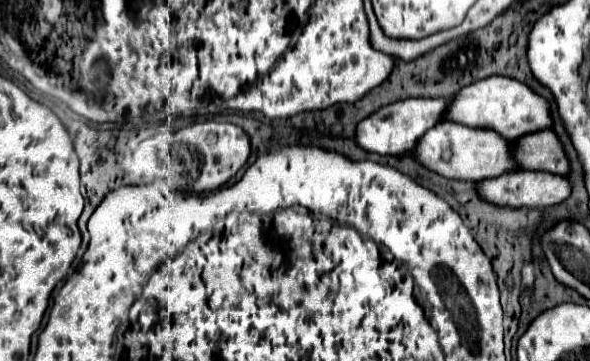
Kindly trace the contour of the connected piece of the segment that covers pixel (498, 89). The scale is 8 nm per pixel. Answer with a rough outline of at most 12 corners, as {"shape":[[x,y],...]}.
{"shape":[[510,77],[460,89],[444,117],[512,141],[554,125],[550,103]]}

